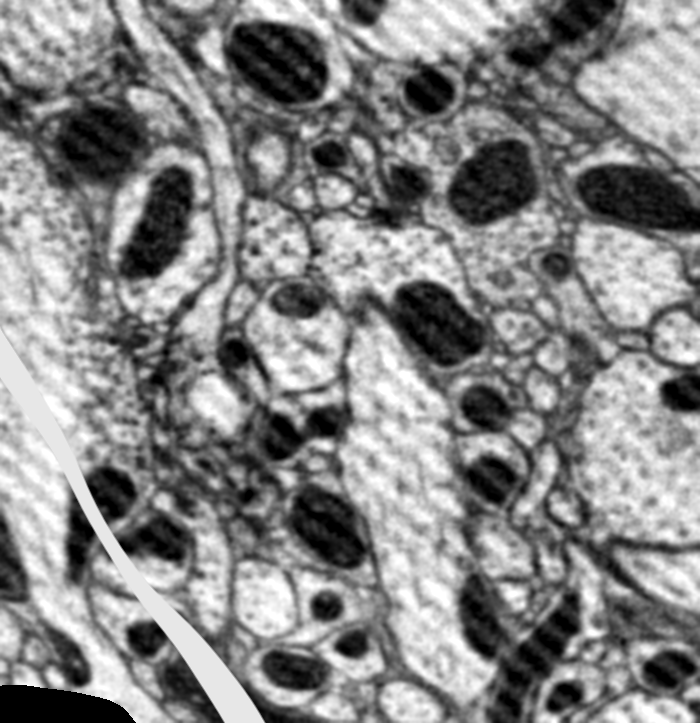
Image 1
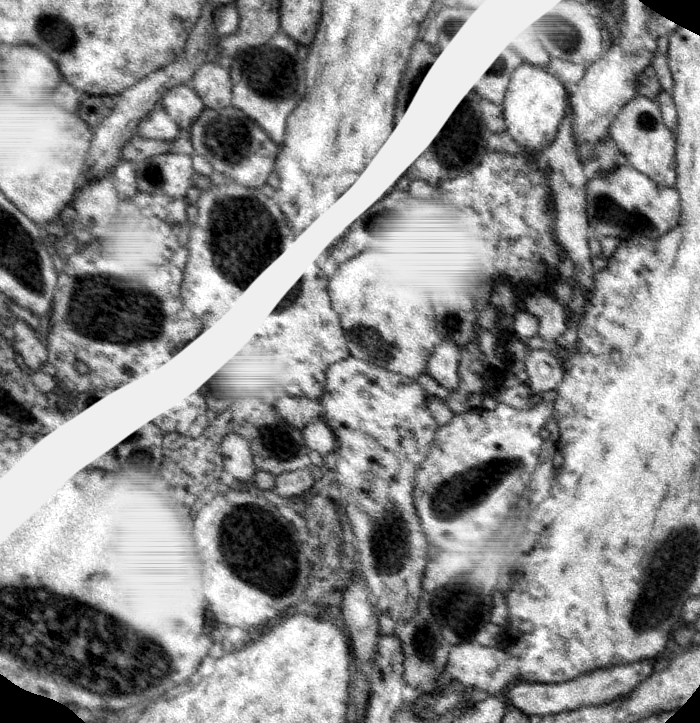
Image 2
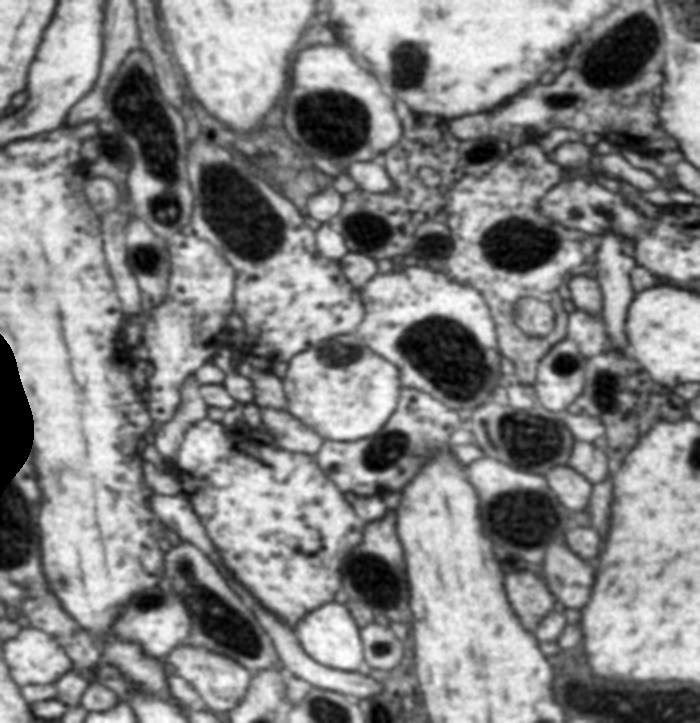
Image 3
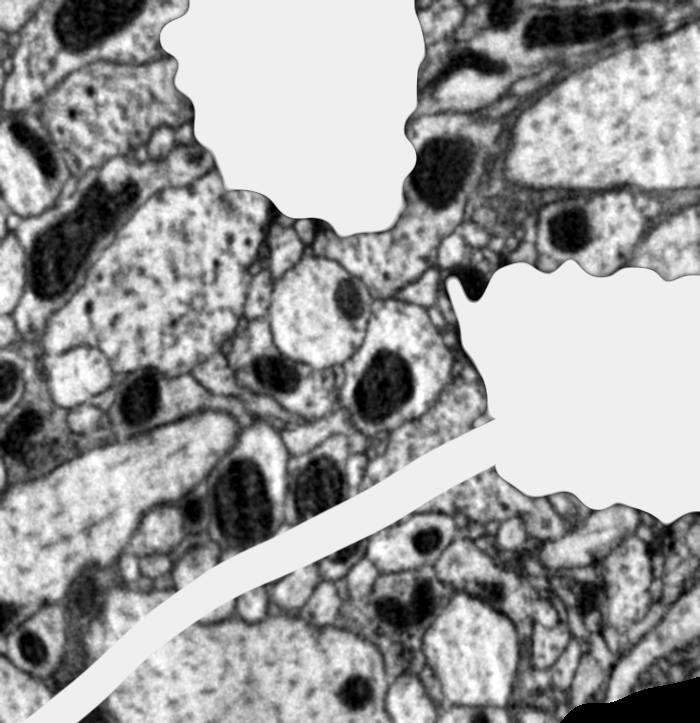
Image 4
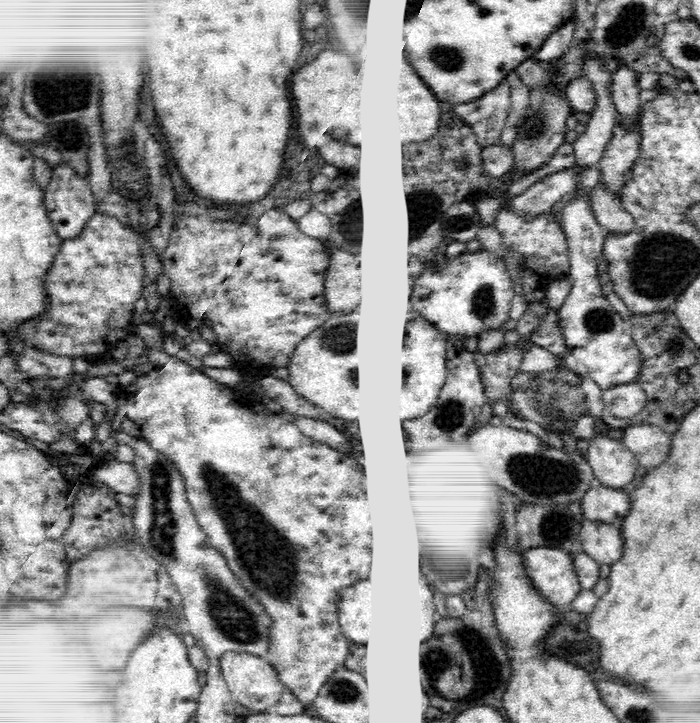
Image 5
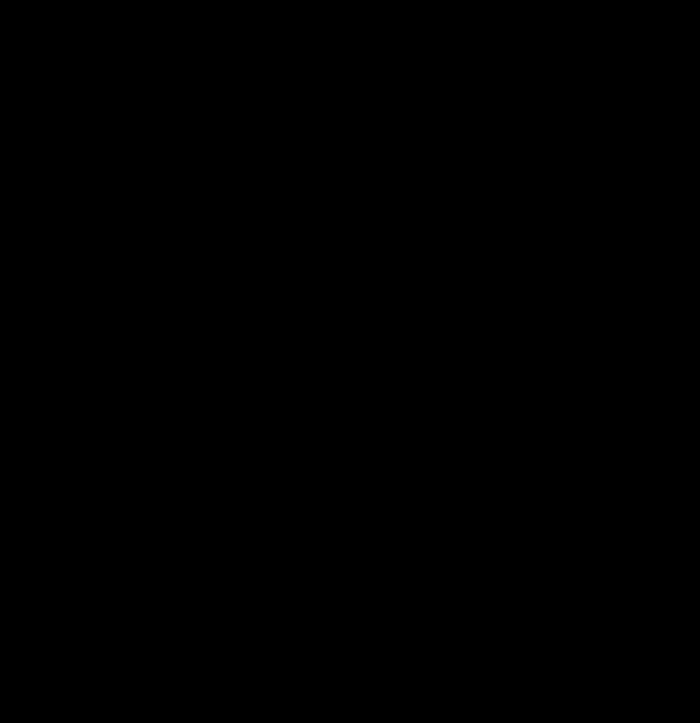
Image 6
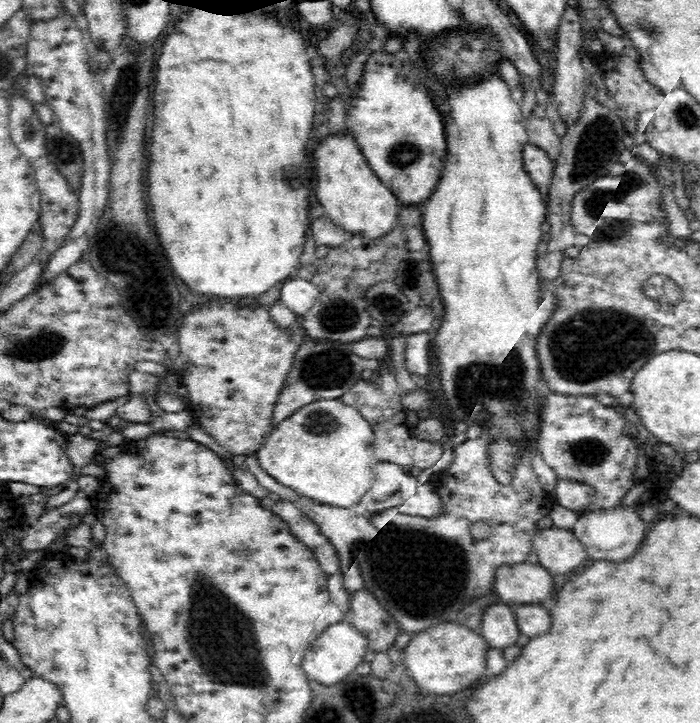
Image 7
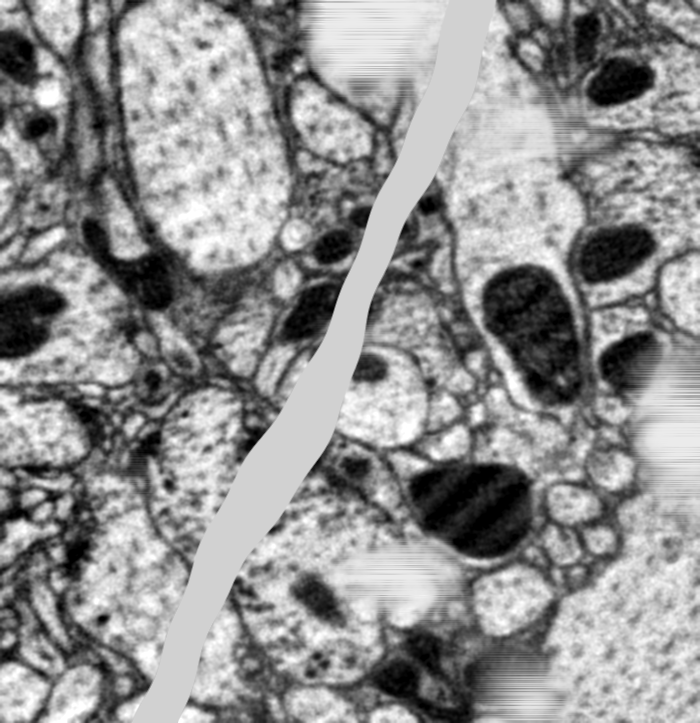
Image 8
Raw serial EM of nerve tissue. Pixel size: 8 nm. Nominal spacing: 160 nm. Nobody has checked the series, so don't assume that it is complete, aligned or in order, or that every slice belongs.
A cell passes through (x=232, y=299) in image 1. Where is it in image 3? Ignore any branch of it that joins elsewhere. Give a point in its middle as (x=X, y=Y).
(x=270, y=393)

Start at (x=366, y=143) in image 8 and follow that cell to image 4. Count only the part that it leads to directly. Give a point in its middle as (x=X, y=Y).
(x=584, y=239)

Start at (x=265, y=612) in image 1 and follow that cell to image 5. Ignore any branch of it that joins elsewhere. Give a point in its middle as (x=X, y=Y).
(x=362, y=611)

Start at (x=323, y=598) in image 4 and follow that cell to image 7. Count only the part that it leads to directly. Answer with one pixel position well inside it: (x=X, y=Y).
(x=613, y=535)

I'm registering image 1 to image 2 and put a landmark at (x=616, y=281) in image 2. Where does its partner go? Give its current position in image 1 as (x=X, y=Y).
(x=114, y=485)

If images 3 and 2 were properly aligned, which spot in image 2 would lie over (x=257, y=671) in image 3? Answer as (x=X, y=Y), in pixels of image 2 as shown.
(x=602, y=112)

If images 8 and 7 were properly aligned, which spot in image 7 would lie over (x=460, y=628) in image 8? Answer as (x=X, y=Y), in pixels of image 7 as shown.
(x=377, y=681)

